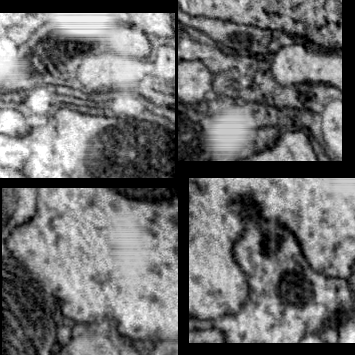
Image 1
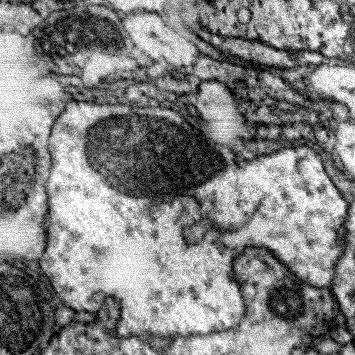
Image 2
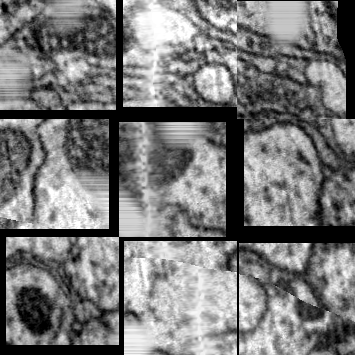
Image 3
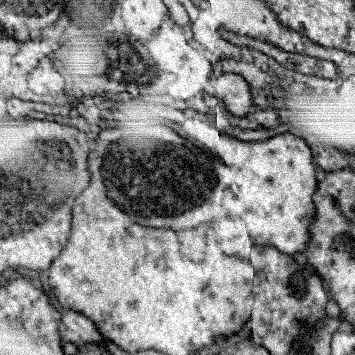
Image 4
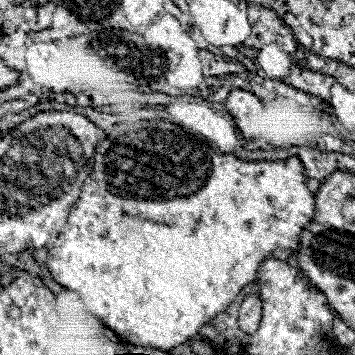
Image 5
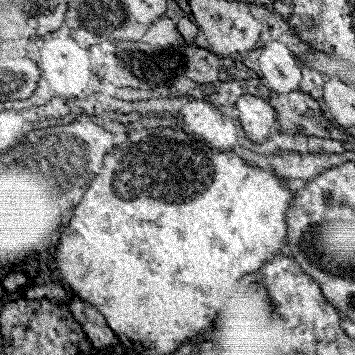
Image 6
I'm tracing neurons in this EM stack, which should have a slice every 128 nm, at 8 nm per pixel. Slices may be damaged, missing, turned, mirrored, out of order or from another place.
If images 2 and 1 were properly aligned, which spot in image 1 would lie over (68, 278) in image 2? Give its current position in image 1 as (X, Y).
(69, 288)

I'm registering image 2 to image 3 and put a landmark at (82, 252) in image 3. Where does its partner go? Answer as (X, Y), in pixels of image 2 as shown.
(60, 251)

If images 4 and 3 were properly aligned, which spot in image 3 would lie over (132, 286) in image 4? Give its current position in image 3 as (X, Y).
(149, 286)

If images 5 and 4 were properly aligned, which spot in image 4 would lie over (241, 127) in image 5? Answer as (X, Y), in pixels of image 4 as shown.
(237, 112)

